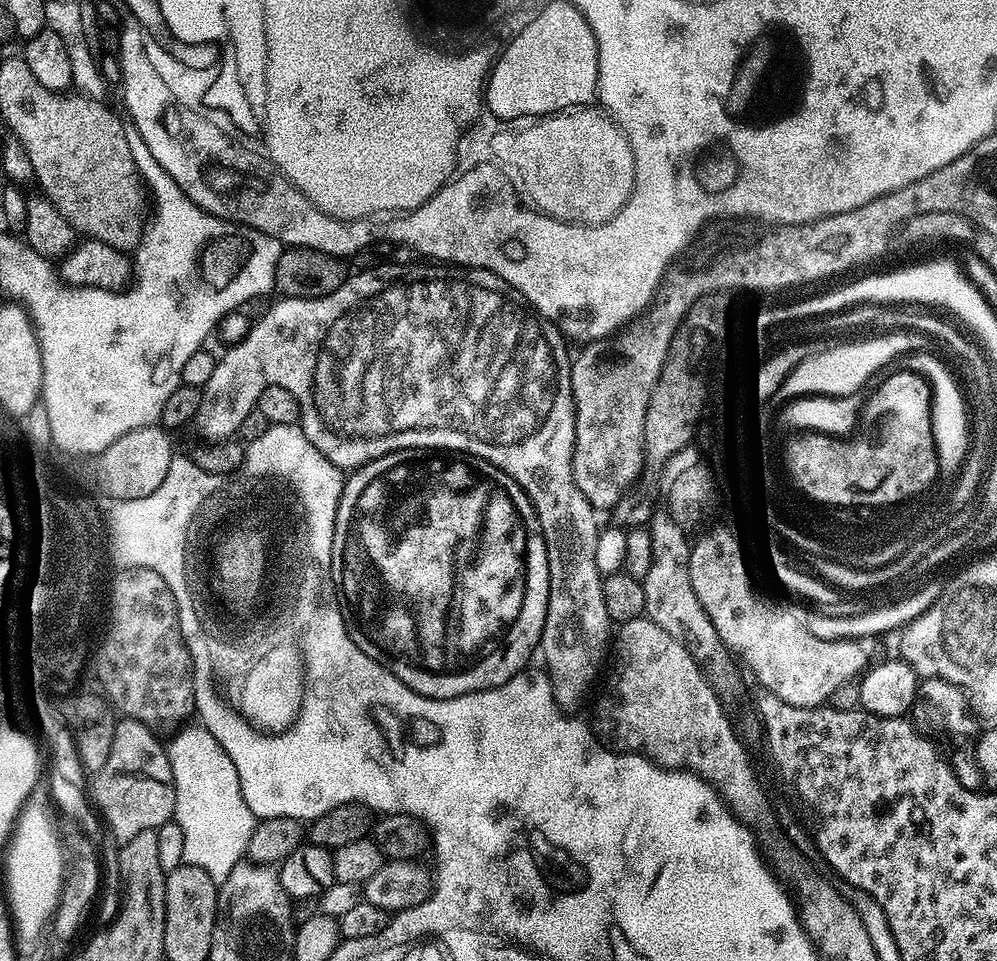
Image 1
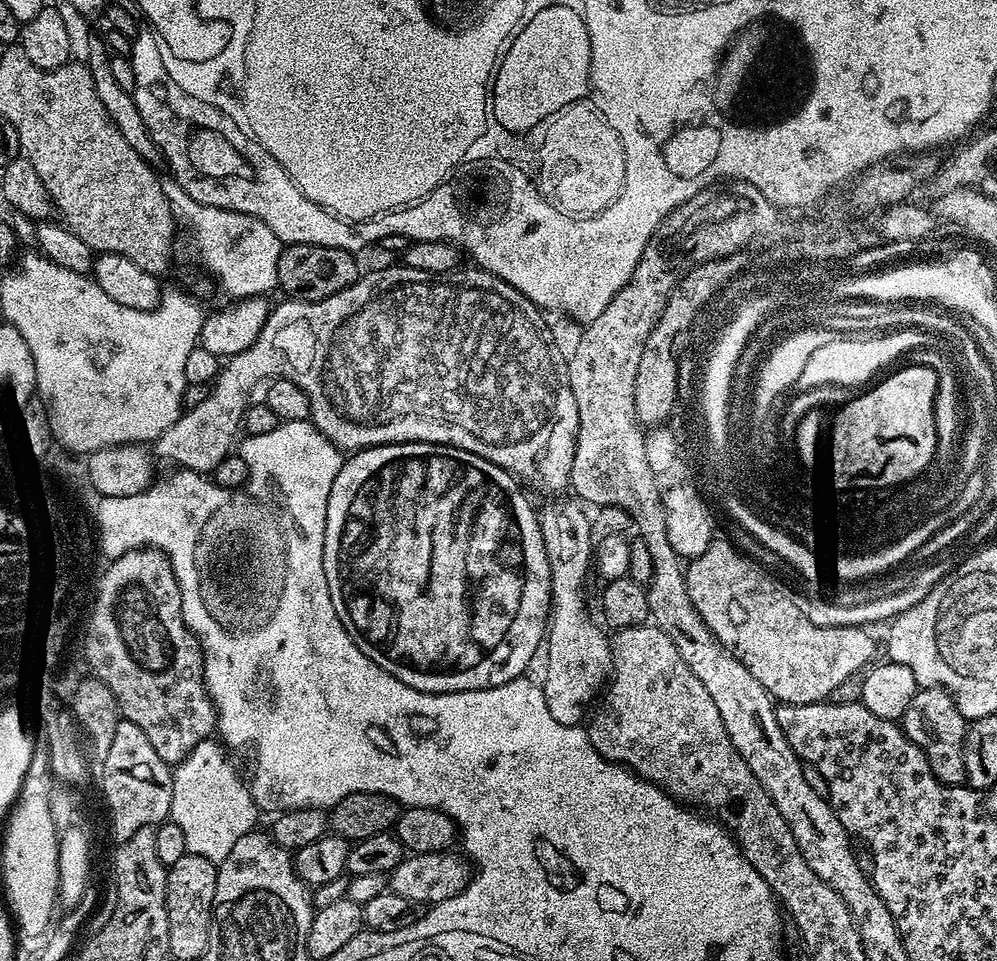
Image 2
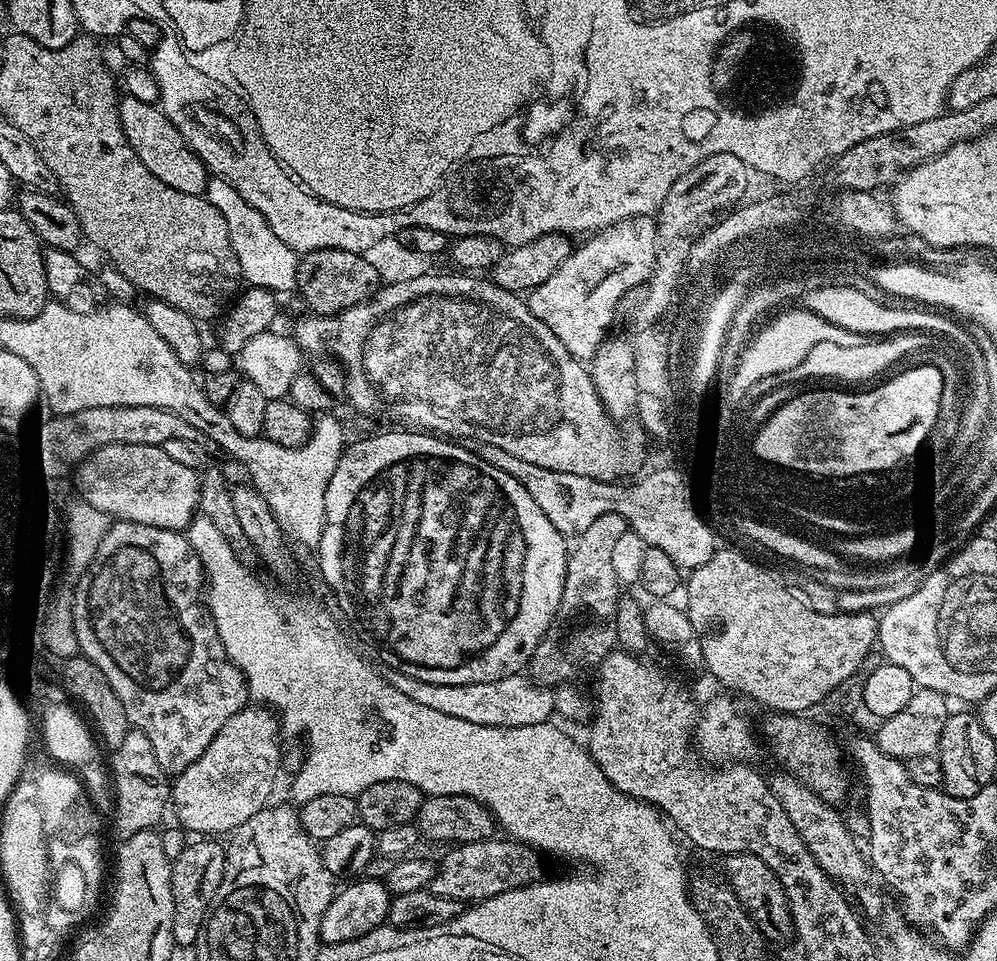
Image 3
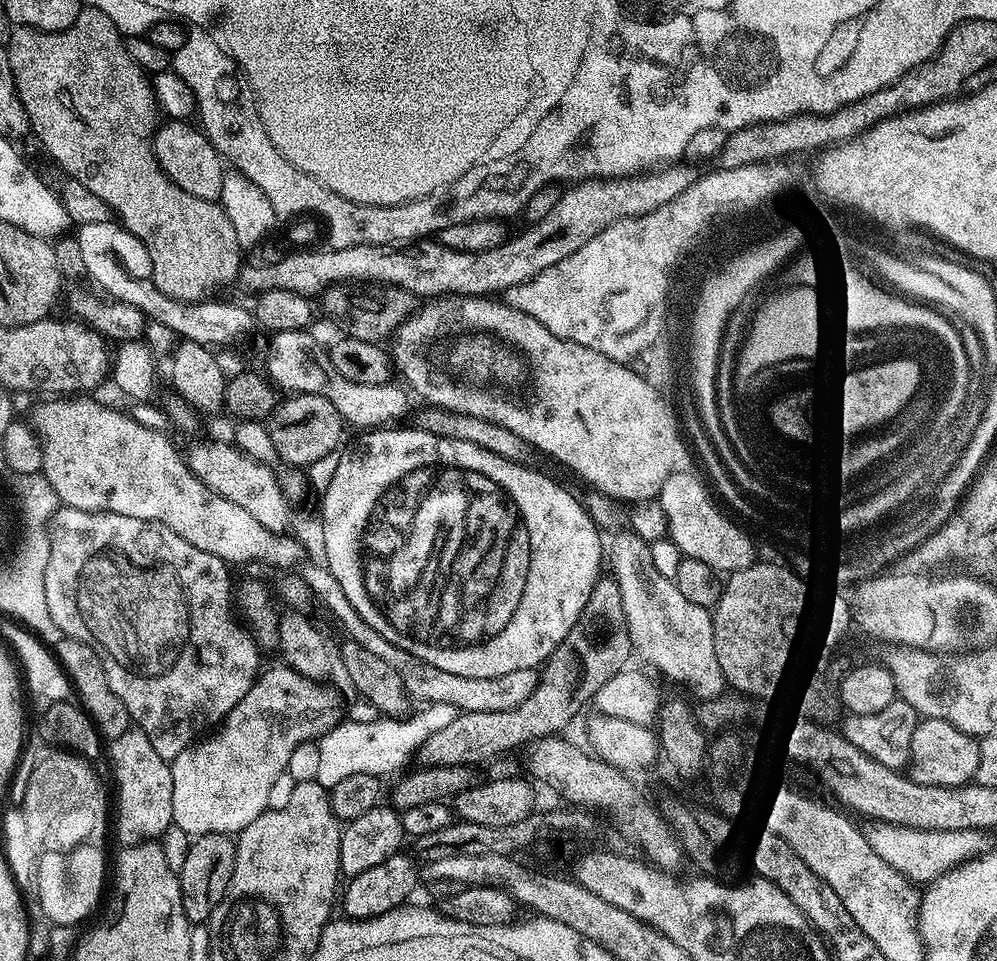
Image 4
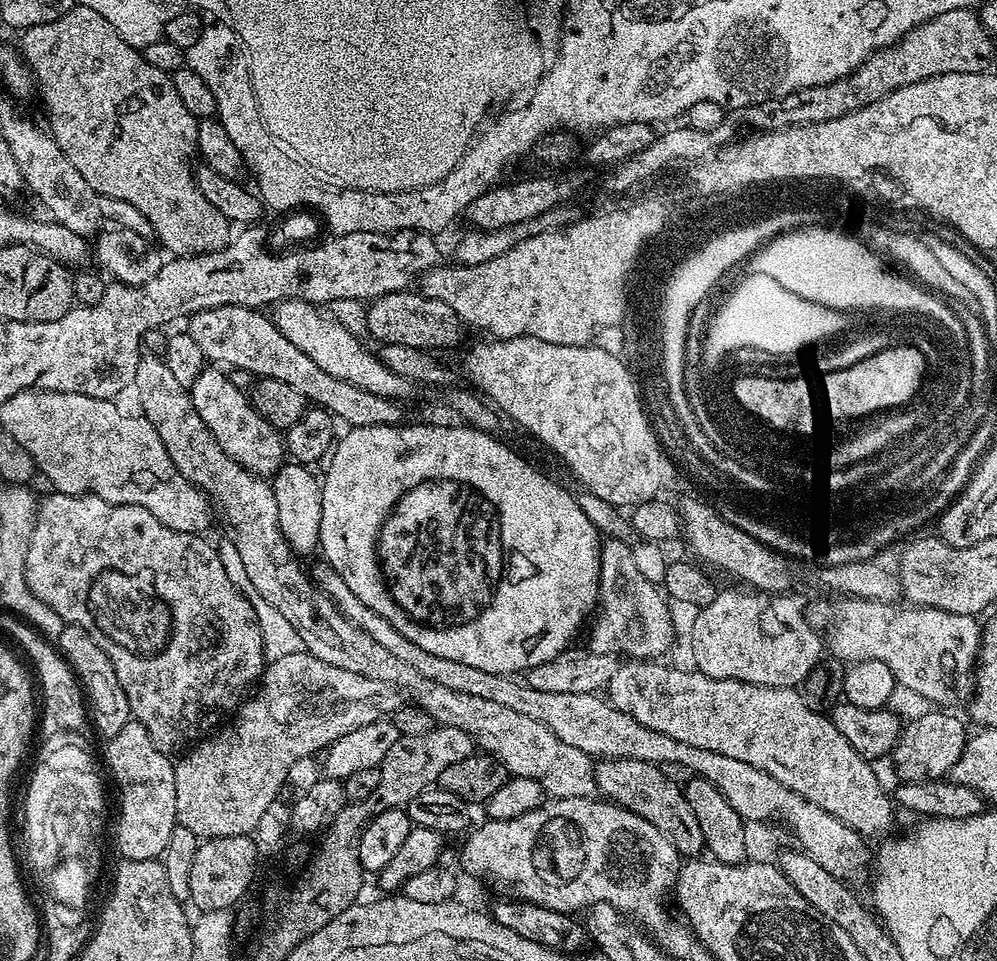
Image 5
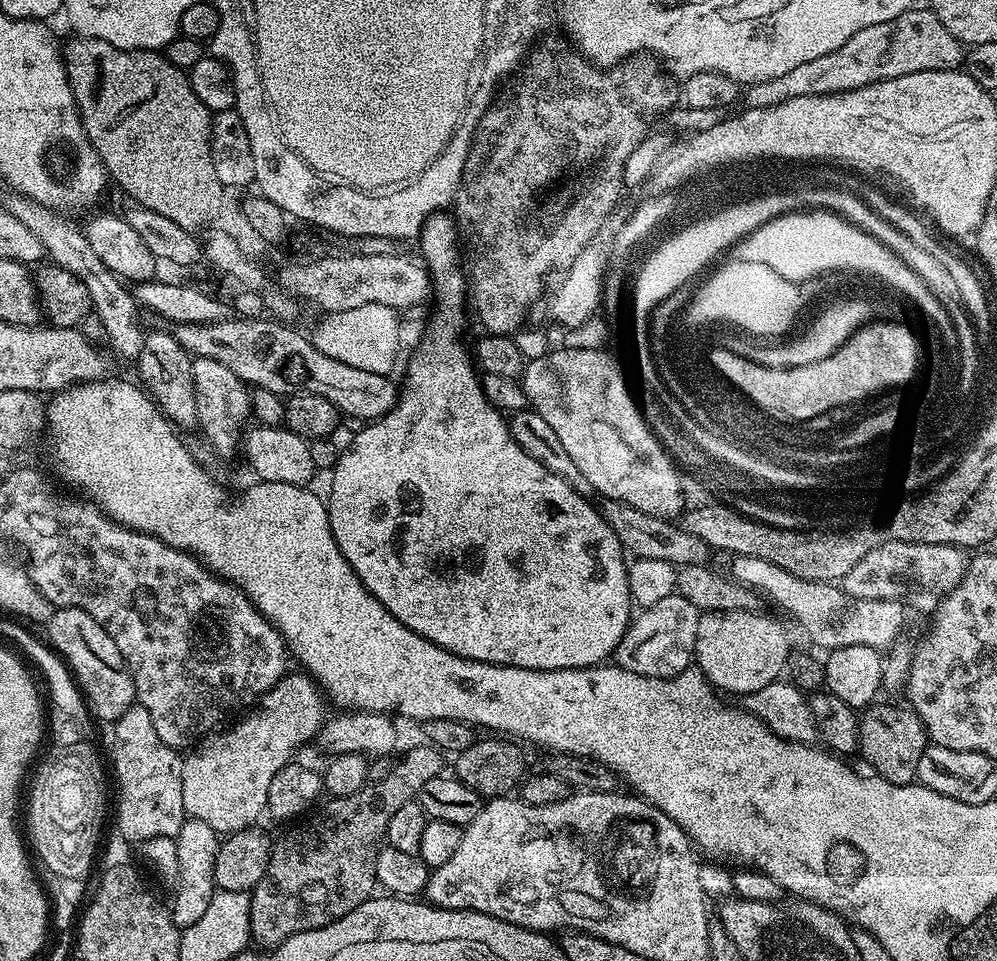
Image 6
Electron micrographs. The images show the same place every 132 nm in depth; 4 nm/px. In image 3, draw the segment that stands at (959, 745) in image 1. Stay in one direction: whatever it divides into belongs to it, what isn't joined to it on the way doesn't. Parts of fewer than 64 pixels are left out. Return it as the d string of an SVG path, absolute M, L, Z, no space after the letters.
M916 688L912 693L910 702L898 710L898 714L890 714L879 721L880 729L874 732L874 739L884 753L887 754L889 761L895 762L903 767L907 776L920 785L921 788L940 788L943 785L943 762L940 759L940 743L942 742L943 727L950 715L949 697L941 694L938 690L929 688Z

